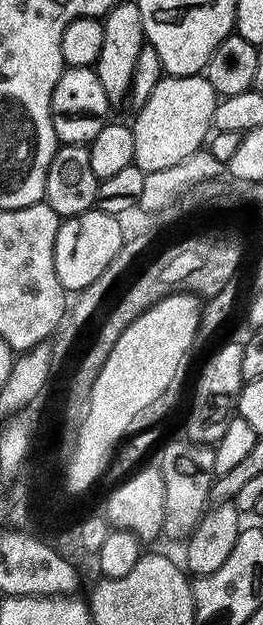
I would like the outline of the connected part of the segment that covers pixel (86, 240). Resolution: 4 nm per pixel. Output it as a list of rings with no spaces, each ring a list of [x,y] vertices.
[[[95,208],[80,216],[67,218],[59,225],[54,253],[56,276],[60,276],[60,284],[67,292],[81,292],[92,284],[120,252],[124,235],[122,236],[122,226],[118,222],[121,221],[115,215]]]

